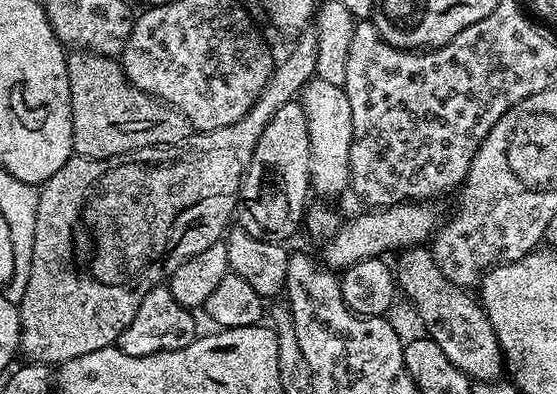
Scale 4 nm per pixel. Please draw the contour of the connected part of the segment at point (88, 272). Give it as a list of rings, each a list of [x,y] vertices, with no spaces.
[[[305,32],[296,39],[297,42],[289,50],[285,59],[278,61],[273,74],[267,80],[263,92],[259,92],[257,103],[249,109],[243,120],[235,120],[235,124],[227,124],[227,128],[215,128],[190,133],[184,142],[175,146],[148,146],[146,150],[133,150],[130,154],[117,154],[113,158],[83,158],[74,156],[55,172],[40,187],[39,212],[35,216],[35,252],[31,252],[31,277],[27,280],[27,292],[23,292],[20,304],[21,311],[21,346],[20,353],[26,354],[29,362],[44,362],[50,368],[60,367],[67,360],[75,360],[75,356],[87,356],[87,352],[99,352],[99,348],[107,348],[116,343],[117,337],[128,328],[131,320],[135,320],[135,312],[139,312],[139,304],[143,304],[143,296],[153,286],[160,286],[191,256],[203,252],[203,248],[211,248],[211,244],[222,241],[223,235],[230,229],[237,209],[237,193],[241,187],[241,178],[245,174],[247,164],[251,160],[251,152],[255,150],[263,128],[283,108],[283,104],[294,101],[315,75],[317,59],[317,35]]]

